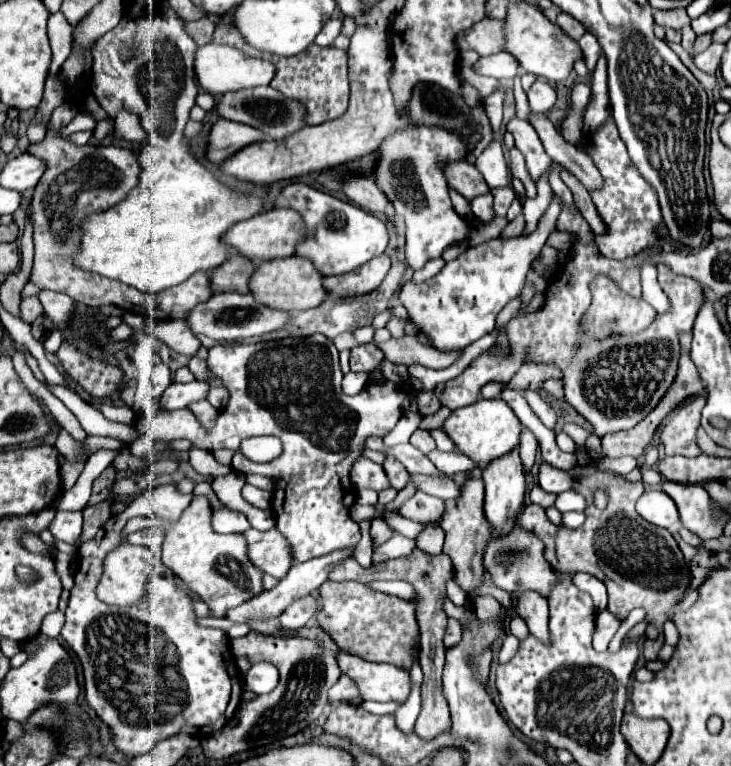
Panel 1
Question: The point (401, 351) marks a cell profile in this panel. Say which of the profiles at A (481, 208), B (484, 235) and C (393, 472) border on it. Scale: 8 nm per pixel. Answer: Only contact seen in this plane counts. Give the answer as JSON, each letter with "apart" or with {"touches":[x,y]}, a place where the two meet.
{"A":"apart","B":"apart","C":"apart"}

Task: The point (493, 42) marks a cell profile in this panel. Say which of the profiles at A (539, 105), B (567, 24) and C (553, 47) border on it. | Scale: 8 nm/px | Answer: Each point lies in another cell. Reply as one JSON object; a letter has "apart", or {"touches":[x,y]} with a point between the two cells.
{"A":"apart","B":"apart","C":{"touches":[502,35]}}

